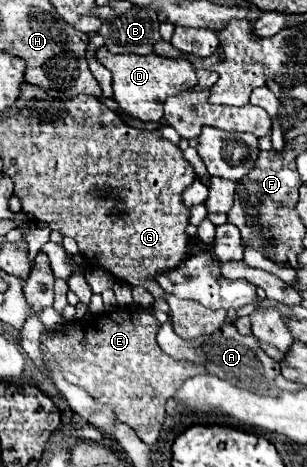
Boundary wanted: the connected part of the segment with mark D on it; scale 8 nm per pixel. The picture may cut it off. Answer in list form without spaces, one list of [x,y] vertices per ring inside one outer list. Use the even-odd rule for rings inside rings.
[[[106,46],[98,48],[96,56],[112,72],[114,100],[118,102],[118,106],[126,114],[142,122],[158,122],[162,118],[164,100],[178,92],[190,90],[198,82],[194,66],[184,58],[162,58],[158,54],[112,54]]]

